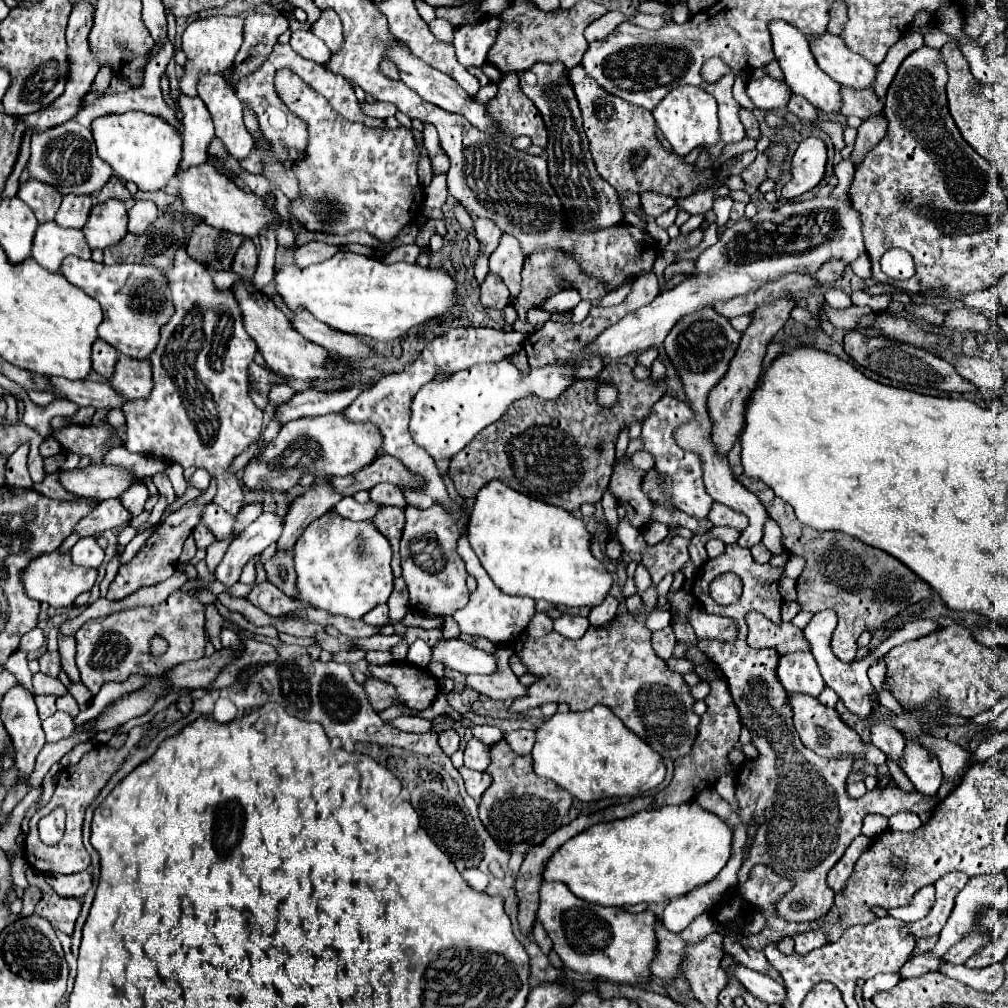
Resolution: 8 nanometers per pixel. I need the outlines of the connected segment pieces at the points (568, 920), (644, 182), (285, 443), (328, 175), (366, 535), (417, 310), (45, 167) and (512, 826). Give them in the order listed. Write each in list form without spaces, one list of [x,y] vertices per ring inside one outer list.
[[[555,882],[555,884],[543,884],[541,886],[541,904],[537,910],[537,918],[547,930],[549,938],[553,940],[553,950],[559,954],[563,964],[579,974],[591,974],[595,978],[605,978],[613,980],[619,984],[635,984],[643,986],[651,982],[651,964],[657,958],[657,924],[659,918],[651,910],[643,910],[639,914],[625,912],[623,908],[607,908],[607,906],[597,906],[583,902],[577,898],[565,884]]]
[[[579,66],[567,72],[567,80],[571,82],[581,108],[583,126],[597,172],[613,184],[619,196],[659,192],[671,198],[685,198],[709,182],[713,174],[709,168],[699,170],[695,164],[687,164],[677,152],[659,144],[659,138],[655,136],[657,124],[649,110],[603,92],[603,88],[599,88],[599,84],[595,84],[595,80],[591,80]]]
[[[325,414],[315,418],[297,418],[287,422],[279,436],[271,440],[261,454],[257,454],[243,470],[241,482],[245,490],[271,494],[289,492],[299,486],[299,480],[307,474],[315,476],[347,476],[361,470],[375,460],[379,448],[379,432],[373,424],[355,424],[343,418],[343,414]]]
[[[287,68],[277,72],[275,86],[281,100],[291,108],[291,112],[303,118],[309,126],[309,144],[293,164],[293,172],[299,180],[299,196],[291,202],[295,222],[311,232],[321,232],[321,220],[355,220],[355,228],[367,230],[381,242],[381,248],[373,248],[375,256],[387,256],[393,250],[393,240],[403,230],[403,226],[413,222],[419,210],[417,202],[423,202],[423,188],[417,176],[419,150],[411,132],[405,126],[387,130],[343,120],[337,112],[331,110],[323,96],[313,92],[299,76],[295,76]]]
[[[327,512],[311,522],[293,546],[297,572],[297,600],[329,614],[361,618],[379,604],[387,604],[393,592],[391,544],[371,522],[353,522]]]
[[[337,252],[329,260],[325,260],[321,264],[313,264],[303,270],[297,268],[295,264],[283,264],[277,270],[275,282],[277,282],[277,292],[281,294],[281,298],[285,300],[285,304],[291,310],[307,308],[307,310],[311,310],[311,314],[317,320],[329,324],[331,328],[335,328],[339,332],[369,336],[377,342],[391,342],[399,336],[403,336],[413,326],[419,326],[431,318],[447,314],[459,300],[457,280],[443,266],[423,268],[419,264],[409,264],[409,262],[385,264],[381,260],[367,258],[367,256],[353,254],[353,252]]]
[[[75,120],[53,126],[45,132],[35,132],[31,138],[31,158],[27,162],[29,176],[57,188],[65,194],[97,194],[111,178],[113,170],[97,154],[95,140],[89,128],[81,126]]]
[[[505,740],[493,744],[489,756],[491,762],[485,772],[493,778],[493,782],[481,796],[479,818],[501,850],[527,854],[533,846],[541,844],[547,836],[561,828],[563,818],[571,810],[573,796],[559,788],[553,780],[535,776],[531,756],[517,756]]]

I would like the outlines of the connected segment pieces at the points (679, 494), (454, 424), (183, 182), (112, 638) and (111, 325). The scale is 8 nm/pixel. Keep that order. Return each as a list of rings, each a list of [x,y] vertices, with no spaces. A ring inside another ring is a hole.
[[[665,394],[655,402],[647,420],[643,420],[641,438],[645,440],[645,450],[655,456],[655,468],[665,474],[665,494],[673,498],[675,506],[681,512],[693,518],[707,518],[715,500],[707,494],[703,484],[703,462],[695,452],[687,452],[675,442],[675,430],[691,420],[695,420],[695,412],[691,410],[691,406],[687,402],[681,402],[679,398]]]
[[[507,360],[471,366],[467,370],[455,372],[443,382],[429,382],[419,390],[411,404],[411,438],[415,444],[425,448],[433,460],[449,460],[453,454],[463,450],[485,426],[497,422],[511,402],[527,394],[537,394],[543,400],[551,400],[569,388],[573,380],[573,366],[567,366],[565,370],[555,366],[533,368],[529,376],[521,376],[519,370]]]
[[[205,162],[205,164],[199,164],[199,166],[185,168],[185,170],[179,168],[175,178],[179,180],[179,198],[183,202],[183,208],[189,214],[207,222],[209,226],[253,238],[253,236],[259,234],[259,230],[263,226],[269,226],[271,220],[277,220],[277,242],[283,244],[283,246],[295,246],[295,236],[293,236],[291,228],[281,224],[281,218],[279,218],[277,212],[269,210],[259,196],[241,190],[231,178],[227,178],[225,174],[215,170],[211,164]]]
[[[175,590],[163,604],[159,606],[143,606],[131,608],[123,612],[109,614],[105,618],[95,618],[83,624],[77,632],[77,668],[81,672],[83,684],[97,694],[103,682],[115,680],[123,682],[131,674],[145,674],[157,676],[157,672],[165,672],[171,666],[177,666],[187,660],[199,660],[205,654],[205,614],[203,604],[191,592]],[[151,636],[163,636],[168,643],[167,652],[161,658],[153,658],[149,654],[149,640]]]
[[[67,256],[61,264],[61,274],[95,298],[103,308],[103,322],[99,324],[99,338],[109,342],[115,350],[133,356],[147,358],[159,342],[159,328],[171,316],[171,292],[163,284],[163,272],[139,264],[97,264],[77,256]]]

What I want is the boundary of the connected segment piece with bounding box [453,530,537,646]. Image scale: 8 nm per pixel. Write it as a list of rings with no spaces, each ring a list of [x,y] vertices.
[[[467,530],[457,540],[457,552],[463,558],[467,572],[477,580],[477,588],[475,588],[475,592],[471,592],[471,598],[469,598],[467,606],[453,614],[453,618],[459,622],[461,632],[463,634],[471,634],[471,636],[483,636],[483,638],[491,640],[497,646],[509,646],[509,644],[517,642],[521,638],[521,634],[527,630],[527,626],[531,624],[533,616],[537,614],[535,600],[525,598],[525,596],[507,596],[505,592],[501,592],[493,584],[493,580],[489,578],[489,574],[481,566],[477,554],[471,550],[471,544],[469,544],[469,538],[467,538]]]

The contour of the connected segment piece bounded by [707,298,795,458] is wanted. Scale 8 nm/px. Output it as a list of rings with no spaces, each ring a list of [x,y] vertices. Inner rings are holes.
[[[787,298],[787,300],[777,300],[775,304],[765,304],[763,308],[757,308],[753,312],[753,320],[749,324],[749,328],[745,330],[739,348],[729,364],[727,374],[719,380],[719,384],[709,392],[709,400],[707,400],[707,410],[709,410],[709,418],[713,424],[711,430],[711,440],[715,444],[715,450],[719,452],[719,456],[727,458],[729,450],[733,448],[733,444],[739,438],[739,432],[743,428],[743,412],[745,412],[745,402],[751,394],[751,390],[755,388],[759,376],[761,376],[761,362],[765,358],[765,348],[769,344],[769,340],[779,332],[779,328],[787,322],[789,312],[795,304]]]

